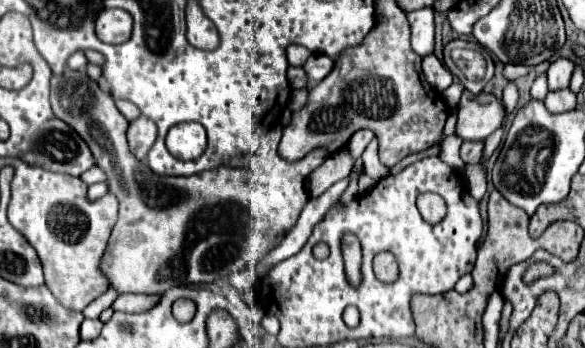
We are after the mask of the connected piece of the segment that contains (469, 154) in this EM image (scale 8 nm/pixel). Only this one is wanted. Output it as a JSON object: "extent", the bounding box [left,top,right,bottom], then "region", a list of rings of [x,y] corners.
{"extent":[461,140,483,164],"region":[[[465,140],[461,146],[461,158],[465,164],[477,164],[481,160],[483,140]]]}

